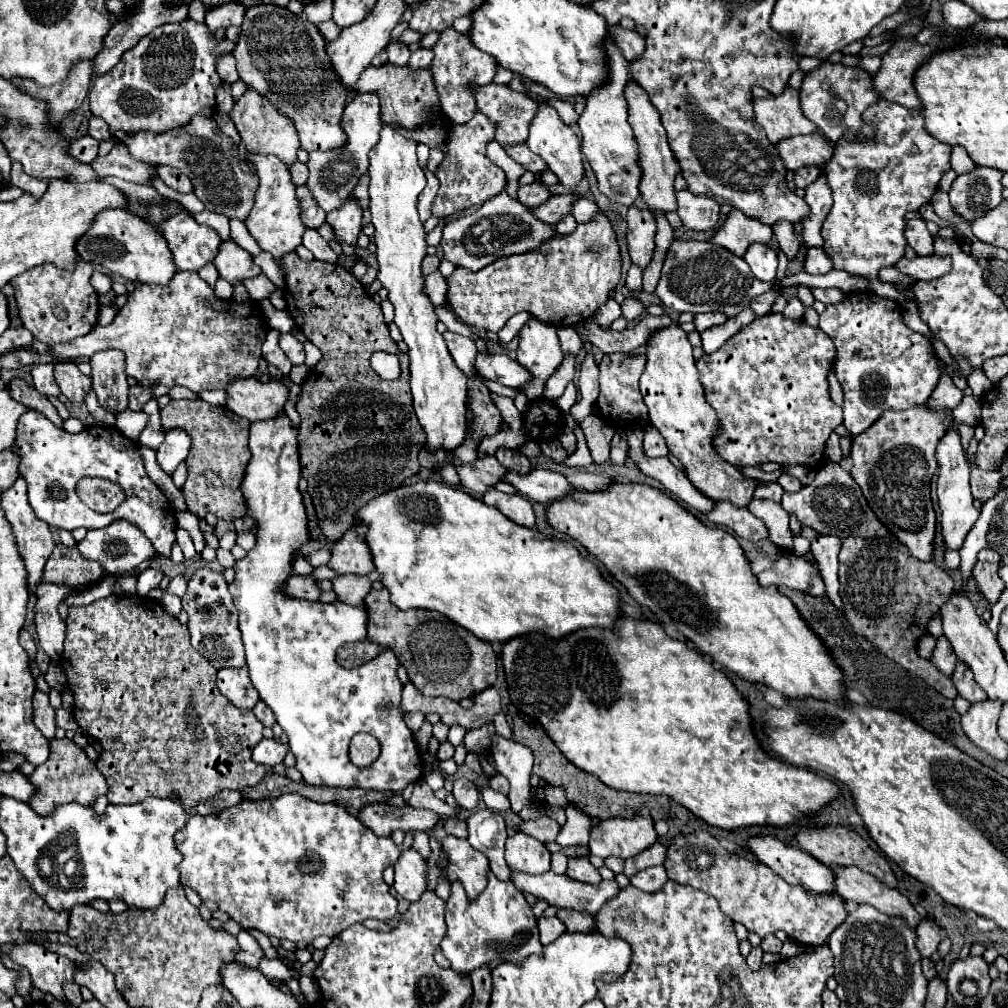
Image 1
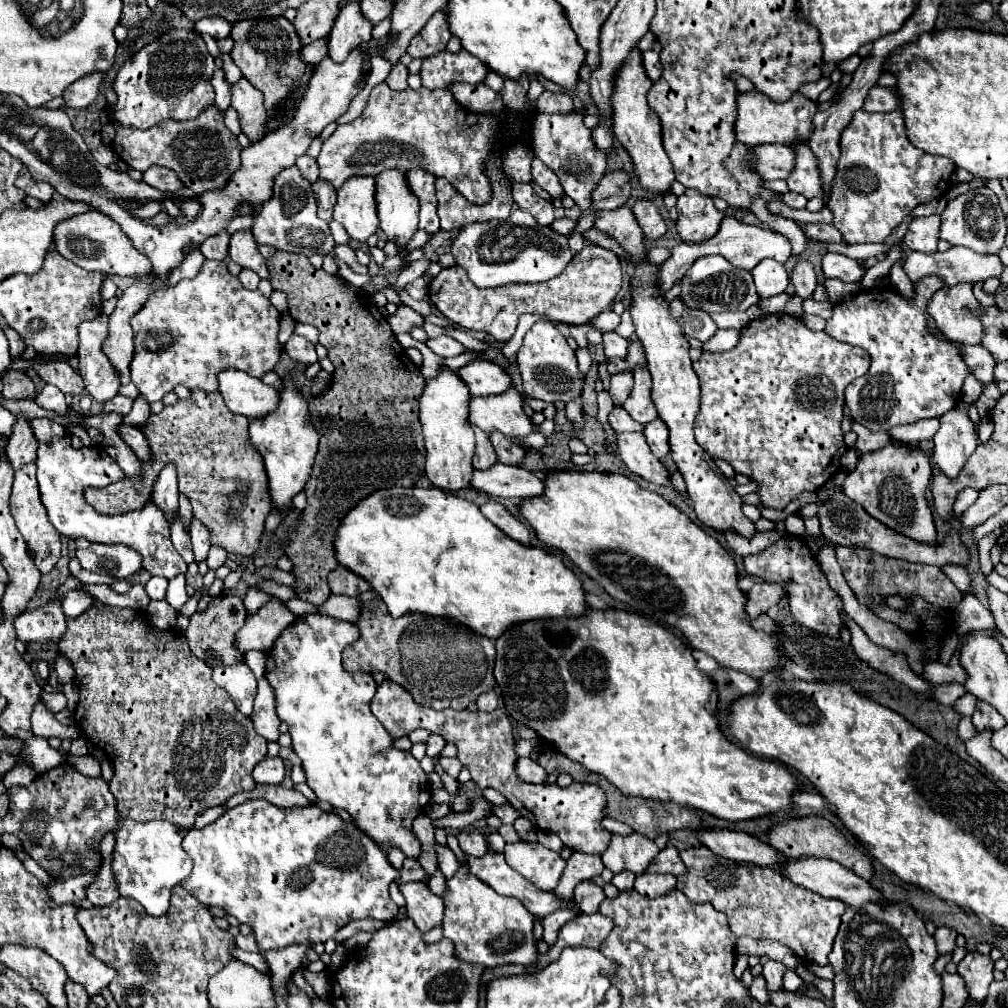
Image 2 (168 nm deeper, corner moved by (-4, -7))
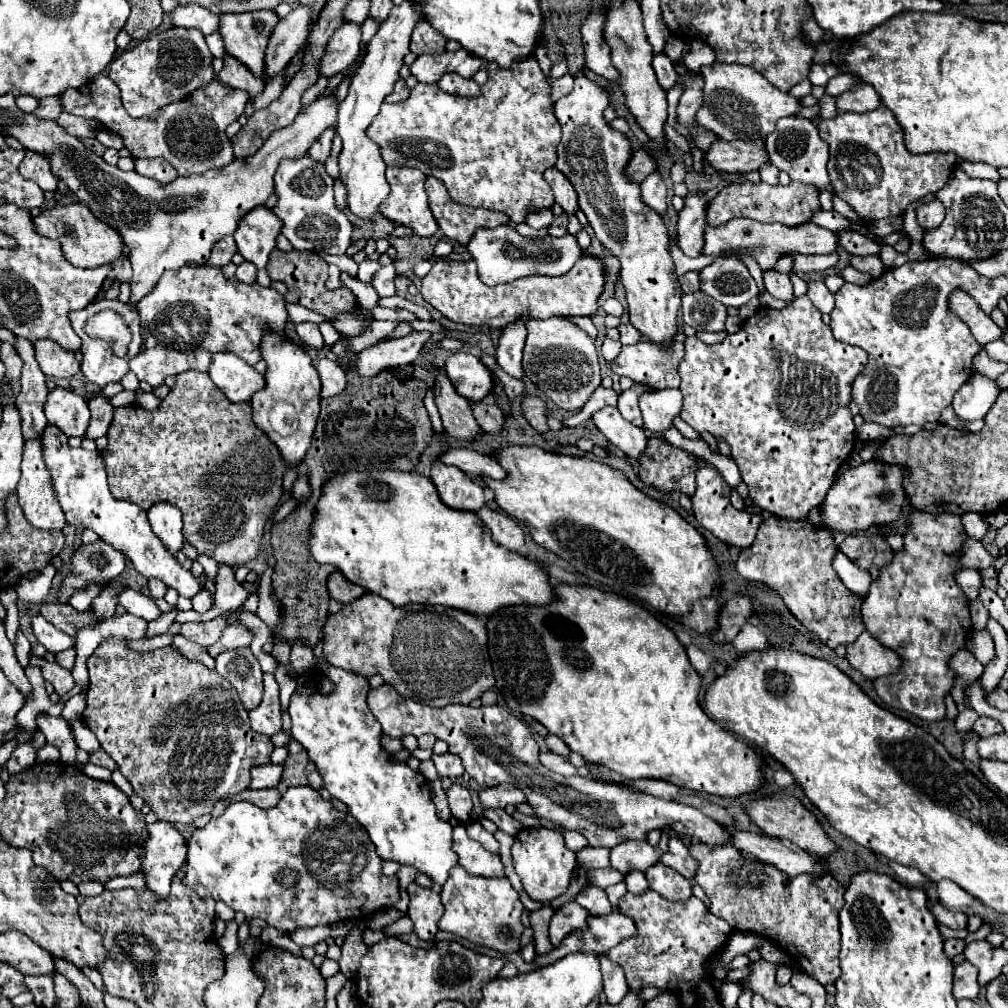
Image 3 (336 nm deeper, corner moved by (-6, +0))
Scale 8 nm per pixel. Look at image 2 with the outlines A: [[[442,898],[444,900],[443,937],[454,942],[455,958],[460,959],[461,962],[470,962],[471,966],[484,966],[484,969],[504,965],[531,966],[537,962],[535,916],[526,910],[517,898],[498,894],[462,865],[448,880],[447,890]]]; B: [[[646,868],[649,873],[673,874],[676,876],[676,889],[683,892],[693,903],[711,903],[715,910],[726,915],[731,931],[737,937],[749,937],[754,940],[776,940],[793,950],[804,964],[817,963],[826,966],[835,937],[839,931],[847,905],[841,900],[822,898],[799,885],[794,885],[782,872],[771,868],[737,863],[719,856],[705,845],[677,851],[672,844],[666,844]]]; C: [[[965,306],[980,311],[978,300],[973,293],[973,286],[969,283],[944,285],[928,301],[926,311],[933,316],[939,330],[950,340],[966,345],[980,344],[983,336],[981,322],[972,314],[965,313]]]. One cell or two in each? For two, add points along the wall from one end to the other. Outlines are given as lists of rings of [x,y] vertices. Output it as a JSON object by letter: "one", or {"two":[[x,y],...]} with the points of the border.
{"A":"one","B":{"two":[[680,851],[679,857],[686,871],[676,876]]},"C":"one"}

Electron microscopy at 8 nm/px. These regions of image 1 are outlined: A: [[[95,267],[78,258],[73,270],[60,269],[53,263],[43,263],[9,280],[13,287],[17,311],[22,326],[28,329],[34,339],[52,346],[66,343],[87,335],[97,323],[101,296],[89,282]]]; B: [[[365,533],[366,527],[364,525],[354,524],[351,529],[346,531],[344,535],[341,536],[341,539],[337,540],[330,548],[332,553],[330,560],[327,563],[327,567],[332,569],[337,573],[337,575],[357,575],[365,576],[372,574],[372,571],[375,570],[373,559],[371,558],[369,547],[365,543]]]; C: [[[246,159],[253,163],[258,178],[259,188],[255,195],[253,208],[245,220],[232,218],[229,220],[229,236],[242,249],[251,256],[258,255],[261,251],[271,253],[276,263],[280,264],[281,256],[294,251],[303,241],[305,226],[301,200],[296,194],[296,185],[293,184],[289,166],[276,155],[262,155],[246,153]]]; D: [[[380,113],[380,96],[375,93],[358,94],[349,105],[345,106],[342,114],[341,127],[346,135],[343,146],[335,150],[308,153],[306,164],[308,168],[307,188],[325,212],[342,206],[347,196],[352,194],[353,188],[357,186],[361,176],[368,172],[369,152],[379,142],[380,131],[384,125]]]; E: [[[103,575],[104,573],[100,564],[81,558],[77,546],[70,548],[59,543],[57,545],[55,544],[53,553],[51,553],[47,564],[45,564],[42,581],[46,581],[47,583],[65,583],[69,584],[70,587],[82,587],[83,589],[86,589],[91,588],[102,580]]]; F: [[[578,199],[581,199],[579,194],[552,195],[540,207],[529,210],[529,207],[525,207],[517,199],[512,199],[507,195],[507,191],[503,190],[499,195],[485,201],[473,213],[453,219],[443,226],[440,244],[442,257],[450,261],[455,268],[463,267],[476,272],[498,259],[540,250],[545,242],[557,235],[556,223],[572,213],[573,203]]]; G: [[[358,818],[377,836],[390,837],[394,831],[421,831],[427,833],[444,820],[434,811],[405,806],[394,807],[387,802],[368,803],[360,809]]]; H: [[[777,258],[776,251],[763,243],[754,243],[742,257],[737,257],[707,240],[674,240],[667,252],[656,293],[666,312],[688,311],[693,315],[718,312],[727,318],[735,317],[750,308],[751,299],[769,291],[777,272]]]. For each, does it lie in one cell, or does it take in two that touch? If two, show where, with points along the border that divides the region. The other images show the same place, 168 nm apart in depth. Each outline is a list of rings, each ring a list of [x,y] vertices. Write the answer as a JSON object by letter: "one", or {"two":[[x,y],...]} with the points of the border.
{"A":"one","B":"one","C":{"two":[[244,220],[243,222],[250,236],[263,250]]},"D":"one","E":"one","F":{"two":[[532,210],[537,217],[554,226]]},"G":"one","H":{"two":[[741,258],[760,280],[771,283]]}}

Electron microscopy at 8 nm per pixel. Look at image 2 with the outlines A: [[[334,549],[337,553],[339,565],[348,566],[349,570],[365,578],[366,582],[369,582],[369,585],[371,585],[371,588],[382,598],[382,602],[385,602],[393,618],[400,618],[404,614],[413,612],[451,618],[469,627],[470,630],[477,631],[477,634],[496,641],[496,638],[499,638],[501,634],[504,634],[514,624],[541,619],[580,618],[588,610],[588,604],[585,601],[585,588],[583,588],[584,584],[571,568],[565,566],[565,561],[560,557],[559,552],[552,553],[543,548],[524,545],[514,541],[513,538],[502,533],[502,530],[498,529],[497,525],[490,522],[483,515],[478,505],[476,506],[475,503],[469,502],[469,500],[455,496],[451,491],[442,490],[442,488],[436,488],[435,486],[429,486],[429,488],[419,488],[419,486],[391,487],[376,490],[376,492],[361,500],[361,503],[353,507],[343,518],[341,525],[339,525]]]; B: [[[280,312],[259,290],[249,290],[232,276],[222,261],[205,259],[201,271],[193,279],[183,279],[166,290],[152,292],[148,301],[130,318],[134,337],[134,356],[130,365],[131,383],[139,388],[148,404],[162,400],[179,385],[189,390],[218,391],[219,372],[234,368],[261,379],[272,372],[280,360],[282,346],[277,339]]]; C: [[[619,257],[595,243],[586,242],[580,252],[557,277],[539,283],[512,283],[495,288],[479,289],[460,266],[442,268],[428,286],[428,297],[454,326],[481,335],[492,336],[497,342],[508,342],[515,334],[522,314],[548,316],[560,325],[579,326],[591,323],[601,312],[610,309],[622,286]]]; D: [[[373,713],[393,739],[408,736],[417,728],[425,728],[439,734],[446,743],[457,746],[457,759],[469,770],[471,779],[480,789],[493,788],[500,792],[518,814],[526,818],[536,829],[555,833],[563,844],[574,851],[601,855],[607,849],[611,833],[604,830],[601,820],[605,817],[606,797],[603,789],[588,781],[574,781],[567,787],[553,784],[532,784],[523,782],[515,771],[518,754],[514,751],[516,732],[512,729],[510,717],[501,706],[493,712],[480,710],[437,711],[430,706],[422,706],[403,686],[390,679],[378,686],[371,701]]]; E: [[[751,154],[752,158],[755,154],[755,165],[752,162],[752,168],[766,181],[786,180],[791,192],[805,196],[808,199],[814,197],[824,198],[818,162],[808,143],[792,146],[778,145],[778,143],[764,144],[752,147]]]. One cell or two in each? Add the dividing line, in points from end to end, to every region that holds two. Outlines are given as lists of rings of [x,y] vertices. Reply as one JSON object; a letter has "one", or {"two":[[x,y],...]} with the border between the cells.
{"A":"one","B":"one","C":"one","D":"one","E":{"two":[[792,146],[795,160],[793,169],[786,178],[787,180]]}}

